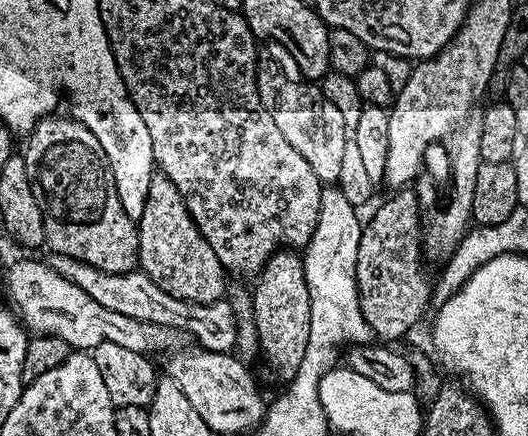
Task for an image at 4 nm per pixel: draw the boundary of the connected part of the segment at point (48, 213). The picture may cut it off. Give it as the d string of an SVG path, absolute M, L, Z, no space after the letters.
M48 115L41 118L30 133L26 134L27 146L21 149L33 195L41 207L46 248L51 248L52 254L72 257L106 273L130 273L139 263L139 227L134 219L125 215L125 207L121 207L121 199L117 195L105 151L101 143L97 143L97 135L93 135L89 127L70 115L59 116Z

